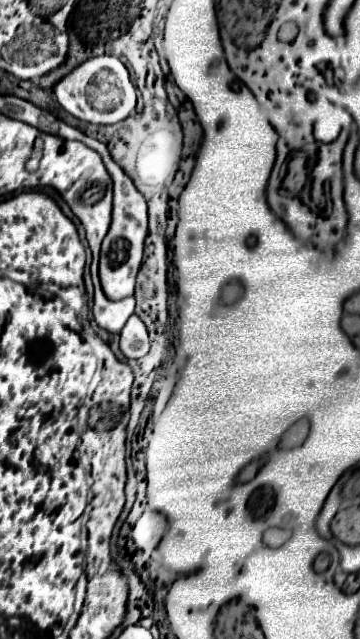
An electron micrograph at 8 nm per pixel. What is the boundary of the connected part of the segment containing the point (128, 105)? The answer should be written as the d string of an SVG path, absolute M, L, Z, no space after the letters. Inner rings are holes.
M101 55L101 57L91 57L87 59L83 65L79 65L77 69L73 69L73 73L69 73L67 77L63 77L57 85L55 85L55 91L59 93L59 105L71 113L73 117L81 119L81 121L87 121L87 123L97 123L97 125L113 125L113 123L119 123L123 121L125 117L129 117L131 111L135 111L135 105L137 105L137 89L133 87L131 79L129 79L129 73L127 73L127 67L113 55ZM99 71L111 71L115 77L121 77L121 107L113 107L113 109L107 109L107 111L99 111L99 109L93 109L91 103L87 101L87 85L91 83L91 79L99 73Z

